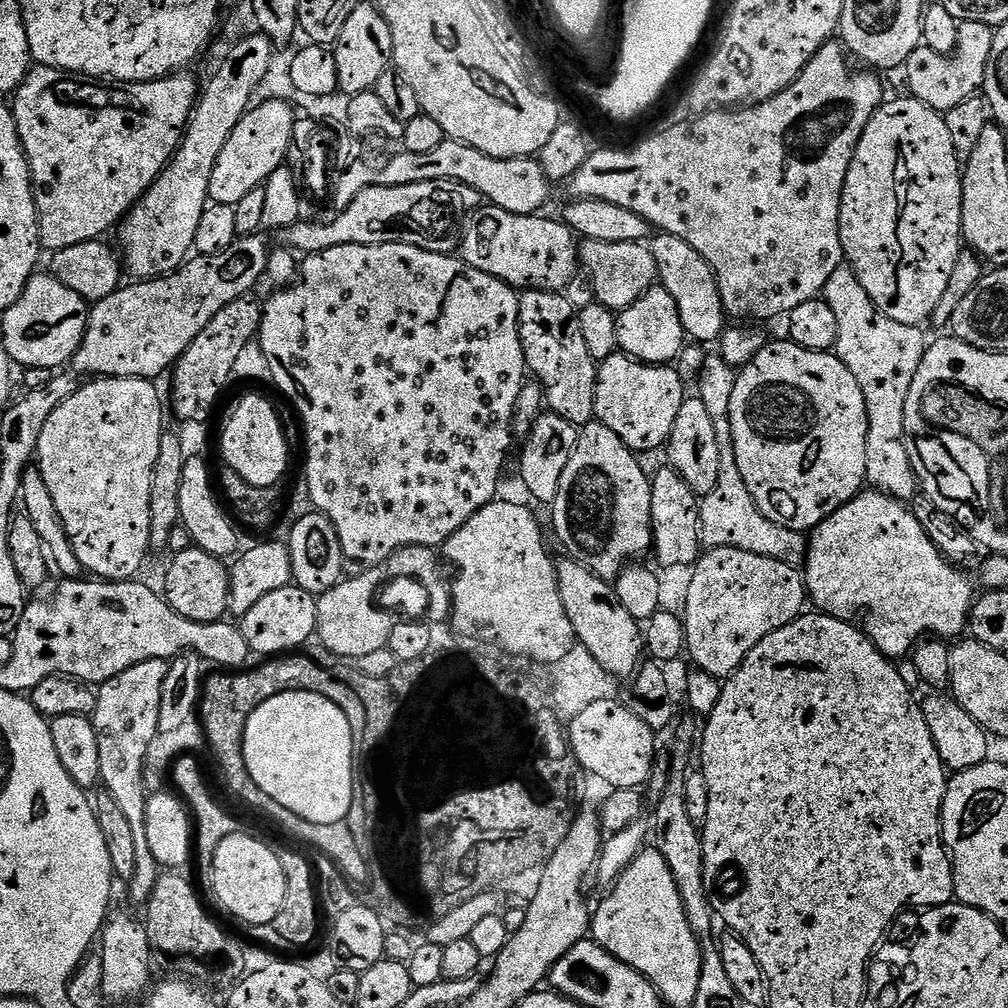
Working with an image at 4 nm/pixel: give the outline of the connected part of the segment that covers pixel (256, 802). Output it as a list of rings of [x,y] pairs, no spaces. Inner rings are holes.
[[[288,654],[277,657],[262,668],[244,670],[241,672],[217,672],[205,679],[202,689],[200,703],[200,721],[204,729],[205,741],[212,746],[224,772],[229,788],[240,796],[248,805],[262,811],[263,815],[270,817],[276,812],[276,806],[281,807],[274,798],[262,790],[257,783],[254,783],[249,776],[249,770],[245,764],[244,740],[245,728],[249,716],[255,709],[261,706],[262,702],[269,701],[280,693],[296,691],[322,694],[330,698],[347,714],[347,721],[350,722],[351,734],[360,742],[368,736],[366,730],[366,708],[362,700],[350,686],[334,678],[331,669],[325,668],[318,662],[300,656],[304,654]]]

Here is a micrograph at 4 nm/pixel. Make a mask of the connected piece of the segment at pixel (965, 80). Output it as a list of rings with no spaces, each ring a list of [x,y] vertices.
[[[961,21],[958,30],[958,46],[952,55],[938,54],[938,50],[930,50],[923,46],[914,50],[910,58],[902,66],[902,73],[908,79],[911,99],[930,106],[930,110],[941,114],[954,110],[961,102],[977,95],[983,89],[989,45],[978,40],[981,24]]]

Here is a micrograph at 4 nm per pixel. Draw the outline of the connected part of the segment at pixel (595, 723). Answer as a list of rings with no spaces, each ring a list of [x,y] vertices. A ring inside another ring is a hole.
[[[619,699],[603,700],[602,702],[594,702],[591,706],[586,706],[586,710],[582,710],[582,714],[571,717],[570,723],[566,728],[568,743],[572,745],[572,754],[576,757],[580,767],[584,769],[589,777],[597,776],[604,784],[609,784],[609,789],[617,788],[634,788],[643,789],[652,779],[652,770],[658,759],[656,753],[657,733],[652,730],[639,711],[627,708],[624,704],[619,704]]]

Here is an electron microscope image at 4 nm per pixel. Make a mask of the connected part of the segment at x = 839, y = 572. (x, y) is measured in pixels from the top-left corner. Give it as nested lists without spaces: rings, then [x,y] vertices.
[[[875,490],[861,491],[850,502],[846,502],[834,514],[830,514],[830,518],[826,518],[820,525],[813,528],[808,536],[808,558],[802,565],[802,575],[804,578],[804,586],[806,596],[809,601],[812,600],[817,609],[823,612],[825,616],[833,616],[847,624],[853,624],[855,628],[860,629],[870,638],[870,642],[874,642],[874,646],[878,646],[878,650],[883,656],[889,658],[904,658],[911,653],[912,649],[920,643],[921,640],[928,638],[949,638],[948,636],[959,637],[960,631],[967,629],[970,624],[972,614],[972,606],[974,603],[974,595],[972,596],[972,584],[963,576],[961,569],[955,564],[951,564],[943,554],[936,549],[934,542],[930,542],[930,538],[926,538],[926,530],[922,530],[922,526],[918,522],[918,518],[914,518],[911,507],[903,500],[896,500],[892,496],[888,496],[884,492]]]

